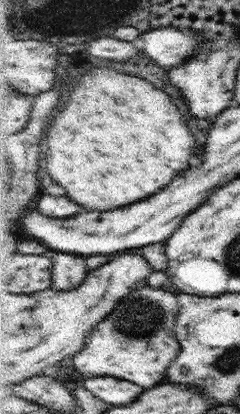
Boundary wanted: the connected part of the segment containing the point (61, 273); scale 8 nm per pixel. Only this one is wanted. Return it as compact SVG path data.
M58 254L56 256L56 290L72 290L80 288L91 271L88 268L88 260L82 256L72 254Z

